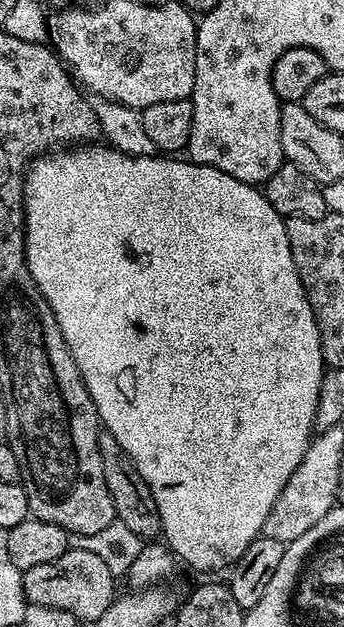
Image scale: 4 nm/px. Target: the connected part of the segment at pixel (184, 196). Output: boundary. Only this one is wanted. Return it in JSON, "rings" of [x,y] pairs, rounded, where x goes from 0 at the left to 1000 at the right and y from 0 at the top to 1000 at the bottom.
{"rings":[[[233,230],[218,236],[174,236],[160,242],[131,242],[84,263],[81,274],[70,281],[70,400],[76,402],[76,421],[87,427],[87,440],[99,440],[99,453],[122,466],[134,485],[157,498],[169,510],[169,523],[215,568],[215,581],[238,593],[238,606],[262,625],[262,638],[273,638],[279,656],[291,665],[291,678],[390,734],[401,746],[401,759],[424,766],[424,778],[448,791],[448,804],[459,804],[459,823],[465,825],[465,852],[500,884],[529,898],[538,896],[558,909],[651,909],[686,901],[686,895],[727,874],[741,858],[759,856],[773,823],[785,823],[785,810],[797,810],[797,797],[831,778],[831,766],[855,759],[855,746],[878,740],[878,727],[890,727],[890,715],[913,697],[919,676],[919,652],[924,651],[924,632],[936,619],[936,600],[948,589],[948,579],[936,568],[936,542],[924,530],[919,506],[907,496],[907,486],[895,477],[878,447],[866,440],[866,427],[855,427],[855,408],[843,402],[843,383],[831,376],[826,362],[828,349],[814,346],[811,338],[773,319],[773,313],[741,297],[715,293],[703,287],[680,287],[680,281],[657,281],[657,274],[634,274],[634,268],[578,265],[570,258],[538,255],[523,249],[378,249],[352,239],[337,239],[323,230]]]}

